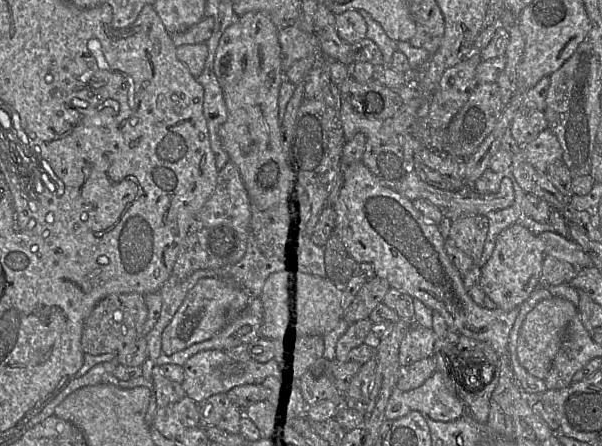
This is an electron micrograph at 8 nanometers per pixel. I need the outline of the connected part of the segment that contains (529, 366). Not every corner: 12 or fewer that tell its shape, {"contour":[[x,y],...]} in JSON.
{"contour":[[559,297],[540,302],[520,331],[518,357],[546,379],[577,315]]}

